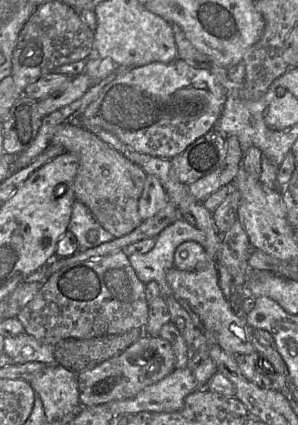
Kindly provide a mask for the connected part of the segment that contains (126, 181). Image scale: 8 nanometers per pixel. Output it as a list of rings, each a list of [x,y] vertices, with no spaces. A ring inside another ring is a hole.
[[[78,123],[61,126],[50,145],[60,145],[78,156],[79,167],[73,183],[76,200],[89,209],[106,231],[120,238],[143,222],[138,212],[138,202],[147,174],[141,167]]]

